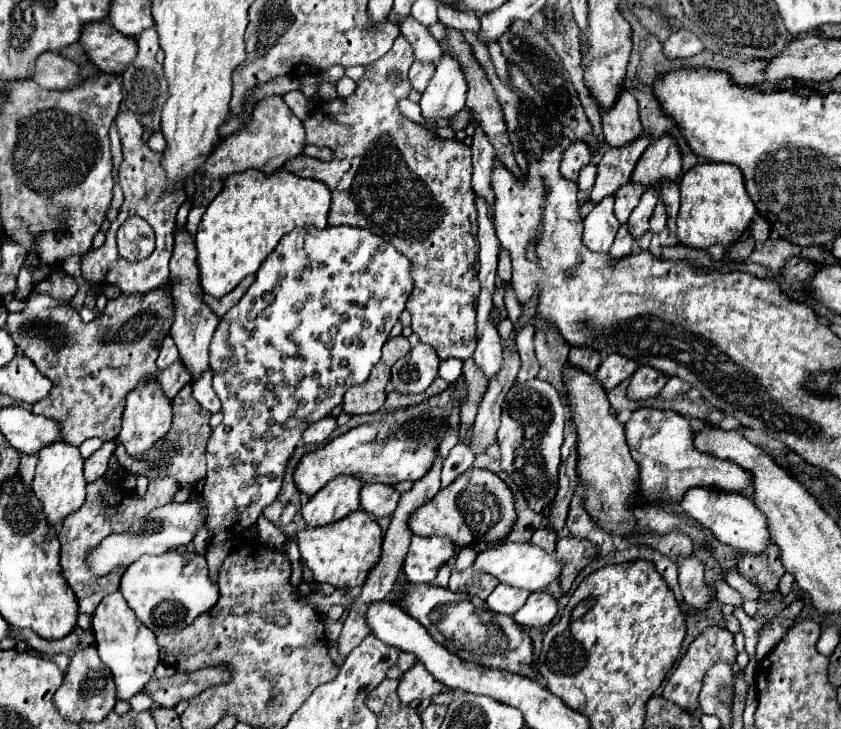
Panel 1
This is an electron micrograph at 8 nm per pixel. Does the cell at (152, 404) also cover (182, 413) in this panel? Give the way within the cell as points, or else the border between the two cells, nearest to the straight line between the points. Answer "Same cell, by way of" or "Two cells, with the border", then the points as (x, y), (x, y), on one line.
Two cells, with the border (118, 444), (124, 445), (126, 454), (132, 460), (146, 460), (148, 452), (160, 440), (163, 440), (163, 437), (167, 436), (171, 428), (172, 400)

